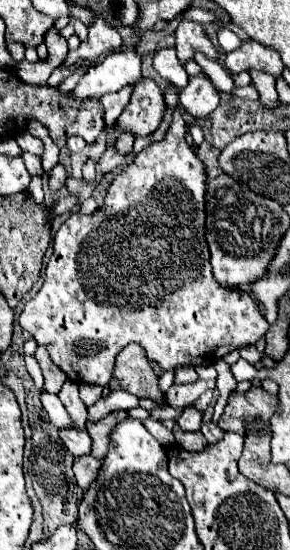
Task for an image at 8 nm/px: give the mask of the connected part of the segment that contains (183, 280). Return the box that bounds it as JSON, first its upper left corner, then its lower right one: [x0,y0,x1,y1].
[19,106,269,386]

